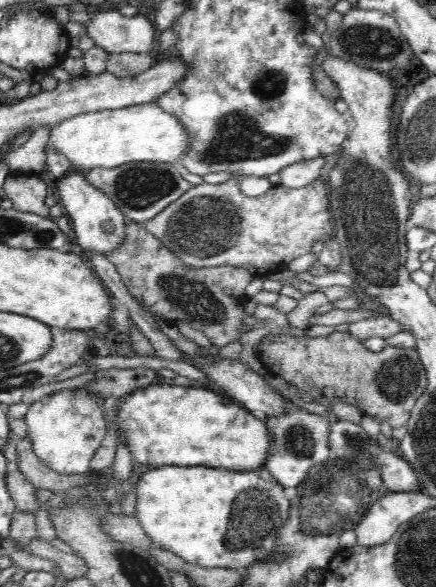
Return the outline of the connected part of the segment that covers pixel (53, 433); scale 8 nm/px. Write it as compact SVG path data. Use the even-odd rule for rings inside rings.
M75 388L55 391L30 404L24 417L28 429L26 437L32 442L32 449L41 463L63 474L90 472L94 452L108 432L101 400L100 395Z

